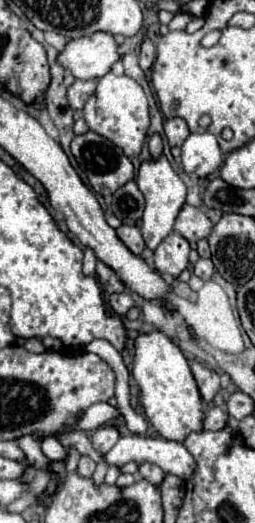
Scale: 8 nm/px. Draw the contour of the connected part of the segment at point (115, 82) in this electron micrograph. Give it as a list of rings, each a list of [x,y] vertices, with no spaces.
[[[107,72],[103,78],[99,78],[97,90],[87,100],[83,108],[83,118],[89,130],[111,140],[129,158],[139,156],[147,138],[147,128],[149,128],[149,104],[143,88],[135,80],[131,80],[129,76],[115,76]]]

